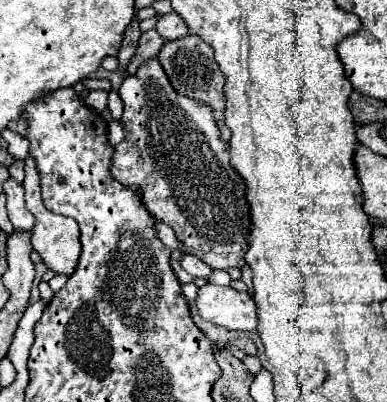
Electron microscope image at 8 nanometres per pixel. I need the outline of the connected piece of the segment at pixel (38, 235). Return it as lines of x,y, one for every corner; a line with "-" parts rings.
26,157
26,179
22,185
26,189
26,209
32,211
36,217
36,225
32,231
32,247
40,253
42,263
48,269
52,269
56,275
72,275
78,265
80,251
82,251
78,223
70,217
56,215
44,207
42,197
40,197
40,177
36,177
36,163
32,161
32,157

